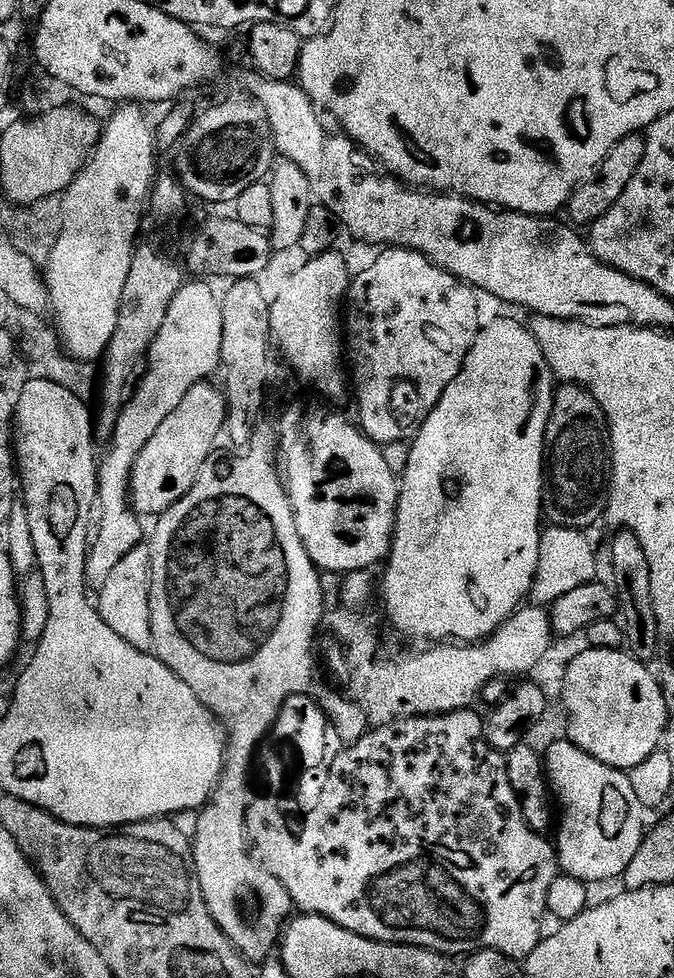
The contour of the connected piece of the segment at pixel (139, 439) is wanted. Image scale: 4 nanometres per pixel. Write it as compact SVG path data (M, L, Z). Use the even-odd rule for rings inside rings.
M196 278L191 282L185 282L180 287L178 294L174 294L174 302L170 302L170 310L166 310L166 322L162 322L162 328L158 330L156 337L152 342L152 347L146 355L146 363L142 369L142 375L139 377L134 391L129 399L128 405L124 408L124 413L120 415L116 423L116 429L112 432L108 453L103 453L102 459L98 464L98 523L94 528L94 539L91 541L88 550L88 561L86 562L86 578L88 587L92 590L98 590L106 586L106 578L110 578L110 570L130 554L146 536L146 528L142 523L141 517L137 515L132 506L130 499L130 489L132 486L132 471L134 462L138 454L154 438L158 431L158 426L174 414L178 402L186 398L186 394L193 386L198 383L207 381L212 371L214 373L221 367L220 355L222 354L222 310L220 309L221 299L218 294L212 290L208 282Z

